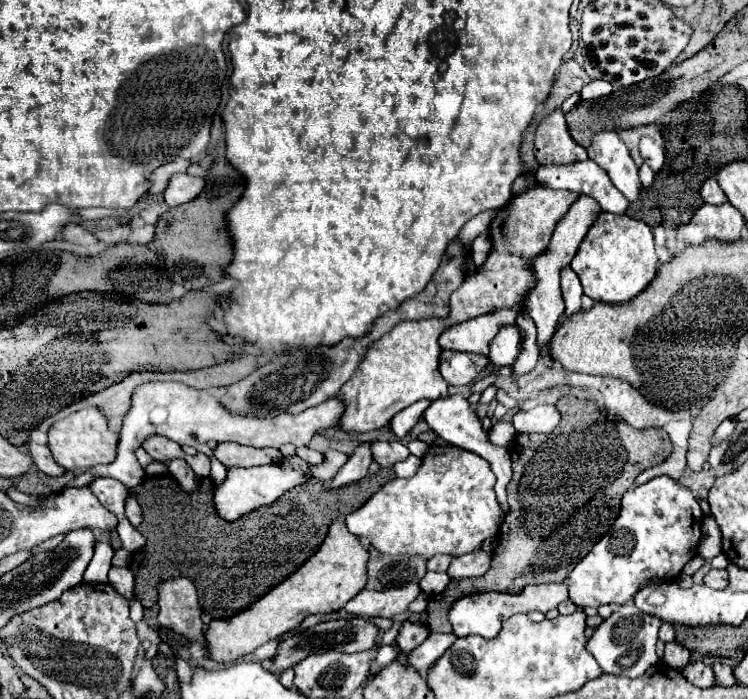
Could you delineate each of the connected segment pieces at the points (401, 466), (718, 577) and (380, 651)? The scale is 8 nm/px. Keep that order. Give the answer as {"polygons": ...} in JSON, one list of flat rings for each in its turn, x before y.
{"polygons":[[[410,455,408,459,404,459,404,461,400,461,400,463,394,465,394,473,396,473,396,477,406,477,406,479,414,477,416,471,418,471,418,467,420,467,420,463,422,463,420,457]],[[710,569,710,573,704,577,704,585,712,589,724,589,728,585,728,571,726,569]],[[376,641,376,657,374,657,374,669,382,669,386,665,390,665,396,659,396,649,390,645,384,645,380,641]]]}

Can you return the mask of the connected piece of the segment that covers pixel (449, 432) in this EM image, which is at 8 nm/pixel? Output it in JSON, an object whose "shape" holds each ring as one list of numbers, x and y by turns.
{"shape":[[448,395,444,399,434,399,428,409,424,411,422,419,430,425,432,431,436,431,446,443,452,443,452,445,458,445,462,449,468,449,468,451,474,451,478,453,480,457,484,457,490,465,492,465,492,471,496,473,496,497,498,497,498,503,500,503,500,509,504,513,508,513,508,503,506,503,506,485,512,477,512,469,510,469,510,453,508,449,504,447,494,447,488,439,488,433,482,429,482,423,476,415,476,411,470,407,470,403,462,397,462,395]]}

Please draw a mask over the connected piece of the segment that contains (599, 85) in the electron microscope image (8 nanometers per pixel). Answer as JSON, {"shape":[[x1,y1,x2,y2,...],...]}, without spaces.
{"shape":[[592,81,592,83,588,83,584,89,582,89,582,93,580,93,580,97,582,100,596,100,604,96,608,96,612,93,612,85,610,83,606,83,606,81]]}

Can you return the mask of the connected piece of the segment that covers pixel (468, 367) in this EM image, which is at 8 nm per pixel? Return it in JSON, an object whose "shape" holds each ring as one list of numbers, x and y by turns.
{"shape":[[442,351,440,355,440,373,450,385,468,385,474,383,490,363,488,357,480,357,478,353,460,353,460,351]]}

